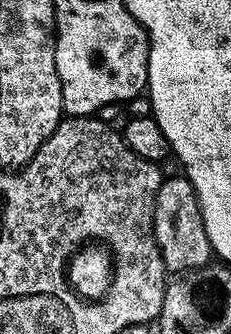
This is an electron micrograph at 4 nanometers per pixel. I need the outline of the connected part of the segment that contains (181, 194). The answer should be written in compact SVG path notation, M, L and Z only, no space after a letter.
M163 177L154 201L154 235L167 271L185 272L210 265L214 249L204 228L204 216L196 197L196 188L189 178Z

